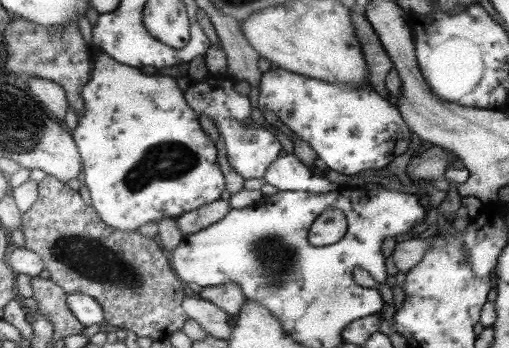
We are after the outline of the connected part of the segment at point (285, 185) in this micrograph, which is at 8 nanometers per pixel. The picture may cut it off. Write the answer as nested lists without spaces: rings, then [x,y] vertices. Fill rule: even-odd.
[[[283,155],[283,157],[277,157],[265,177],[263,177],[265,183],[277,187],[279,191],[307,191],[307,193],[333,193],[335,189],[339,189],[339,185],[335,183],[329,183],[325,179],[325,175],[317,177],[313,175],[307,165],[303,165],[295,155]]]

